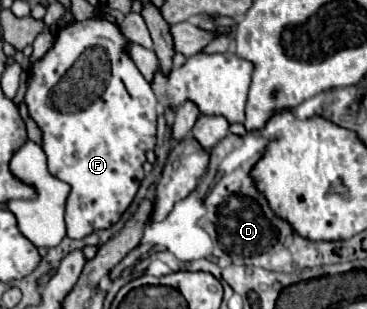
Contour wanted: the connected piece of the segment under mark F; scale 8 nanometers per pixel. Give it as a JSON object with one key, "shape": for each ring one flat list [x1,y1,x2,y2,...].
{"shape":[[95,16,61,28,49,52,31,64,25,102,31,118,43,130,43,152,47,154,49,172,71,186,65,214,69,238,85,238,91,232,111,228,121,218,143,180,145,150,155,148,157,98,127,54,127,46,129,40,115,22]]}

